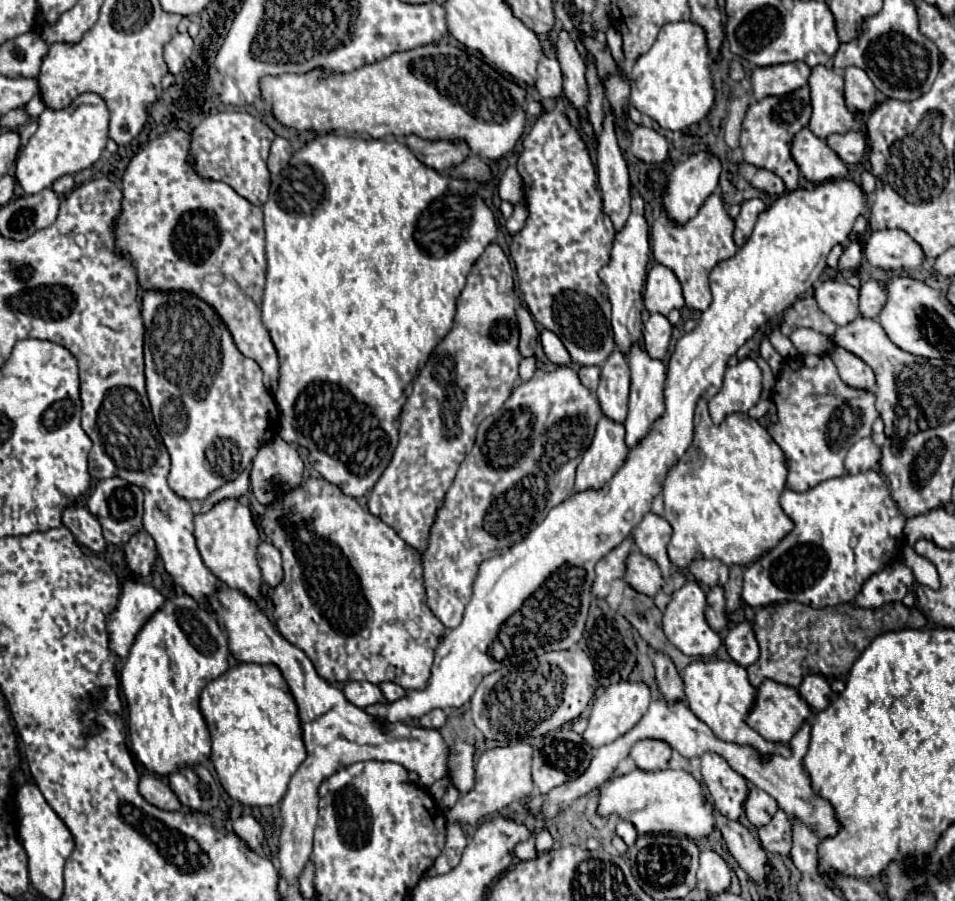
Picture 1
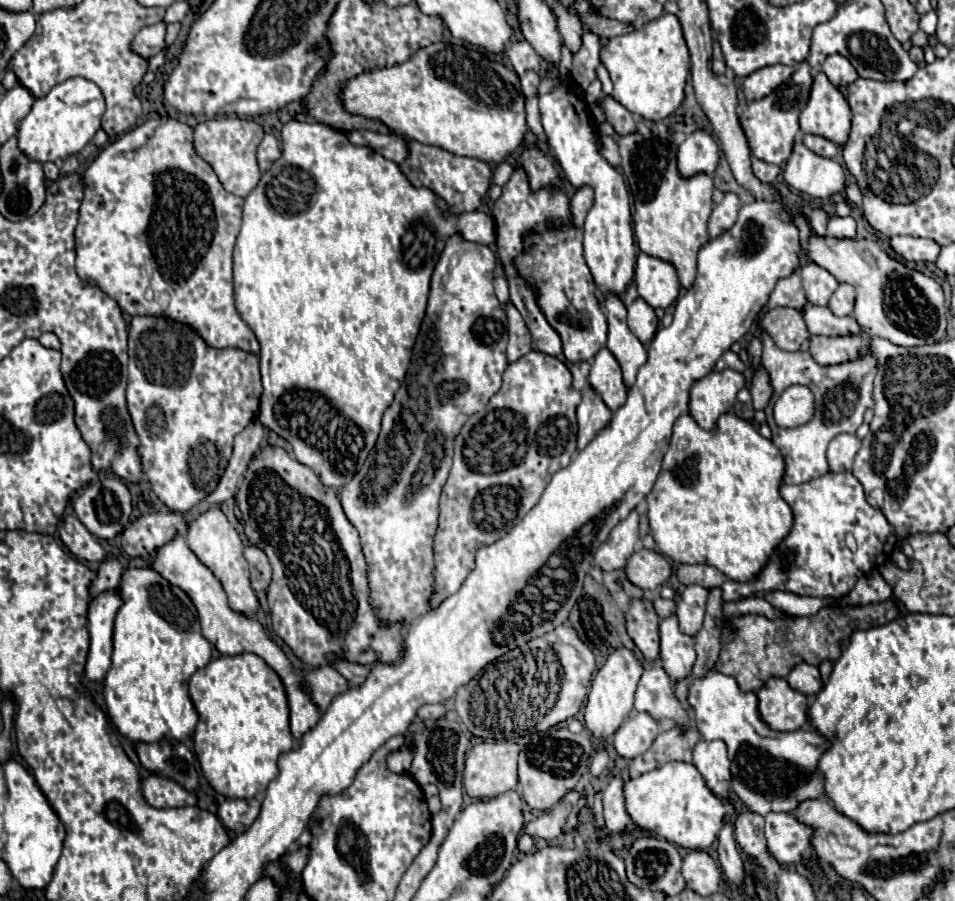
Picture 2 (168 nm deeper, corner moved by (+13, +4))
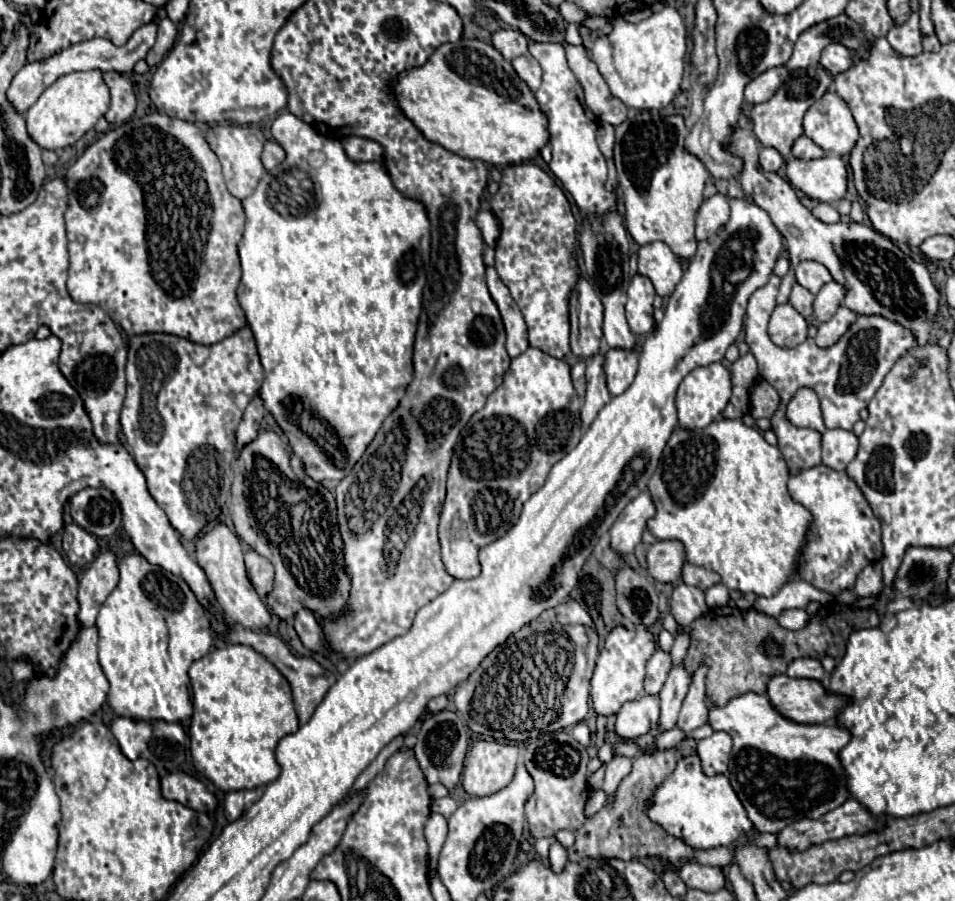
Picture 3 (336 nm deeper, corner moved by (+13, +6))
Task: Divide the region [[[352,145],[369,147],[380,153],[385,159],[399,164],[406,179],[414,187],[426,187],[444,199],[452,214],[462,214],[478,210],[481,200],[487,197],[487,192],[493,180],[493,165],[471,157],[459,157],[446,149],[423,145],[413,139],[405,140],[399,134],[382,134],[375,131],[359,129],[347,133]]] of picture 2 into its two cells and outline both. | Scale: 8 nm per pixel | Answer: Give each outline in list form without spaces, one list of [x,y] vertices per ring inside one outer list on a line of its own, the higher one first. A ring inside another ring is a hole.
[[[359,129],[347,133],[347,136],[352,145],[369,147],[394,163],[403,163],[404,159],[408,158],[407,140],[399,134],[382,134]]]
[[[407,140],[408,158],[400,163],[400,170],[404,172],[406,179],[414,187],[426,187],[434,191],[438,197],[444,199],[448,205],[448,210],[452,214],[462,214],[478,210],[481,200],[487,197],[487,192],[493,180],[493,165],[471,157],[459,157],[454,153],[449,153],[446,149],[423,145]]]

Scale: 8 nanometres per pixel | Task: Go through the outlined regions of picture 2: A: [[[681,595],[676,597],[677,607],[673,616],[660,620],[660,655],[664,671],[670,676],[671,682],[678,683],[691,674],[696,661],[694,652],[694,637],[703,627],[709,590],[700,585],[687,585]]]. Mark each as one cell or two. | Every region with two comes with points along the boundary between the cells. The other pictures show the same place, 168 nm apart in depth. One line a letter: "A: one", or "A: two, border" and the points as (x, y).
A: two, border (674, 615), (677, 619), (678, 627), (685, 634), (693, 637)

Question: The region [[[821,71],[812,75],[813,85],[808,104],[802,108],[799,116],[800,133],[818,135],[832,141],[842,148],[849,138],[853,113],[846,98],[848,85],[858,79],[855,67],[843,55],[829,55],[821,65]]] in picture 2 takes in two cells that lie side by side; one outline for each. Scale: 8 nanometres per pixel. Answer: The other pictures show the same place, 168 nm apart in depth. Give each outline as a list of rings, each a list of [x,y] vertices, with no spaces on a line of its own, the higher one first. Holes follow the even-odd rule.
[[[839,54],[829,55],[821,68],[821,72],[824,72],[829,82],[832,82],[832,85],[841,91],[846,91],[848,85],[859,77],[850,61]]]
[[[824,72],[812,75],[808,104],[799,116],[800,133],[818,135],[842,148],[849,138],[853,113],[846,93],[829,82]]]

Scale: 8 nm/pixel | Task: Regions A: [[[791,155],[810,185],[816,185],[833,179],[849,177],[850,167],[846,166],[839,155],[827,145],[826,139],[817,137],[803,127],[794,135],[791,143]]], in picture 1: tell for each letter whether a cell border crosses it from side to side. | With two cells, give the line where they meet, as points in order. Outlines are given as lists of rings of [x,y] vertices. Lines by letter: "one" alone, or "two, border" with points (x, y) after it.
A: one

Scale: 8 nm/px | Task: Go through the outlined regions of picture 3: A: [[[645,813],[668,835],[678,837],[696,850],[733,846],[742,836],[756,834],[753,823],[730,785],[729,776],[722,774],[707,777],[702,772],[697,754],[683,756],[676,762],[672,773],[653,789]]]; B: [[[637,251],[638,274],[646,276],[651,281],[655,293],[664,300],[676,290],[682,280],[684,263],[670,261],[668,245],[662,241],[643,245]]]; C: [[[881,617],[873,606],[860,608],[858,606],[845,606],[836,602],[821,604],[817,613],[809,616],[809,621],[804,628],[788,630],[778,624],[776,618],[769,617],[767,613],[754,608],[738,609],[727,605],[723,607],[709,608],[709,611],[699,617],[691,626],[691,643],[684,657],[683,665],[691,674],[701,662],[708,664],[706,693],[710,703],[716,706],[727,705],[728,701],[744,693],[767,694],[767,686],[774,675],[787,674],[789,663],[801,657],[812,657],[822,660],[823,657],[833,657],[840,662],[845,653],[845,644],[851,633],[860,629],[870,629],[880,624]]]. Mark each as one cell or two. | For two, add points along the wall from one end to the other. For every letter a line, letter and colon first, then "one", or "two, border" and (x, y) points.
A: one
B: one
C: one

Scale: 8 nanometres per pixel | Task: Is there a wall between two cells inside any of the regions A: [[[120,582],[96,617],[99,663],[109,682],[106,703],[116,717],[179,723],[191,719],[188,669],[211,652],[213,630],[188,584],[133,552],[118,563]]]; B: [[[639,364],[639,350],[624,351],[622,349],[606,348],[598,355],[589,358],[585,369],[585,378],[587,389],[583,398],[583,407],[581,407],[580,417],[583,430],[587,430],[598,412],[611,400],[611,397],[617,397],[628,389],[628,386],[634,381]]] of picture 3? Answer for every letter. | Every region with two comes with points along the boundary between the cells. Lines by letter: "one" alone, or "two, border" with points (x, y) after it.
A: one
B: two, border (603, 351), (602, 368), (606, 388), (611, 396)

